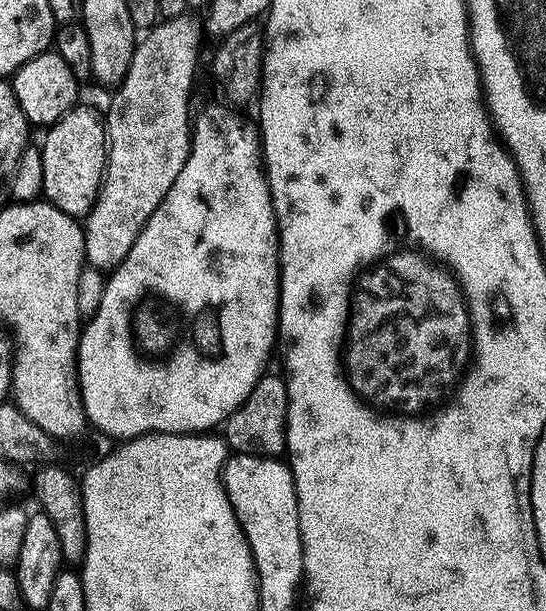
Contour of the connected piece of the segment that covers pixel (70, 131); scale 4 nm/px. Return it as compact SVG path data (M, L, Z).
M75 105L71 111L64 113L55 123L49 124L46 140L40 143L42 160L44 161L44 185L42 195L56 209L75 217L85 217L94 208L98 199L98 190L102 187L102 179L106 175L106 128L101 114L97 115L90 107Z

